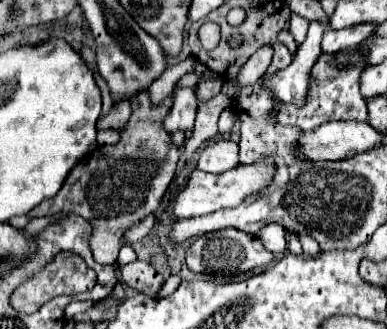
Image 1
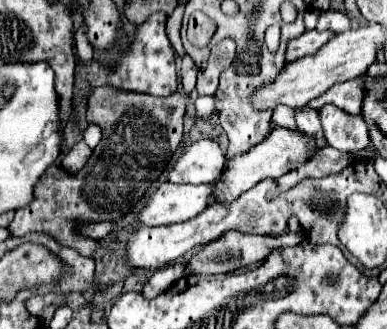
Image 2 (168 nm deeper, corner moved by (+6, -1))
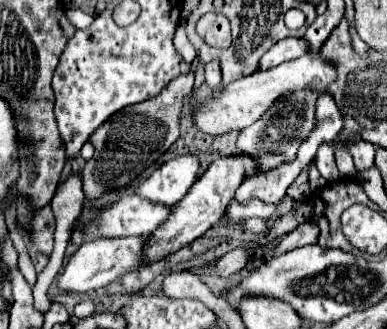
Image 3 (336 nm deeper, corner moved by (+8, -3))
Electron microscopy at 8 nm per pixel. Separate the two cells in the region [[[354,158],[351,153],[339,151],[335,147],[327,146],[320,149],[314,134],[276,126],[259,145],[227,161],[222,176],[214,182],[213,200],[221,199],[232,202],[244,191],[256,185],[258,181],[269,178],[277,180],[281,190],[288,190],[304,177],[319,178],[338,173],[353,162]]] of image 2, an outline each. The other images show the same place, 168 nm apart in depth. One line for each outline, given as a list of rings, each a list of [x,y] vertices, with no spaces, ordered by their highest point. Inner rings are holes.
[[[276,126],[272,129],[272,133],[268,134],[259,145],[255,145],[247,153],[237,155],[227,161],[222,176],[214,182],[213,200],[221,199],[232,202],[244,191],[256,185],[258,181],[269,178],[278,180],[284,174],[290,174],[290,172],[297,170],[298,167],[304,166],[319,150],[318,140],[314,134],[304,133],[304,131],[298,131],[298,129],[285,129],[284,127]]]
[[[327,146],[315,153],[314,157],[308,160],[304,166],[300,166],[290,174],[284,174],[283,177],[278,178],[277,183],[281,186],[281,190],[288,190],[304,177],[319,178],[338,173],[353,162],[354,158],[351,153],[345,153],[335,147]]]

